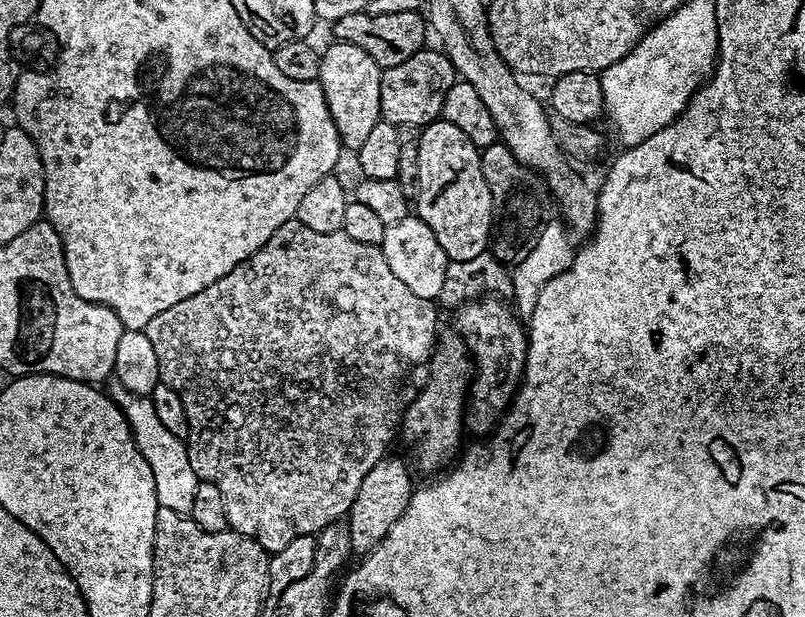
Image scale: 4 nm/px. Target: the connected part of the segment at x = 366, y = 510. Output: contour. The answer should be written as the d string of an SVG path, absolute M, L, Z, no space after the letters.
M385 455L384 459L379 460L374 466L374 470L370 470L366 478L362 478L362 486L358 486L358 494L354 497L346 517L350 530L350 546L353 553L360 558L373 552L378 542L382 542L382 538L390 534L390 526L394 526L394 522L402 518L414 491L413 469L410 464L408 469L408 464L402 457L392 455Z

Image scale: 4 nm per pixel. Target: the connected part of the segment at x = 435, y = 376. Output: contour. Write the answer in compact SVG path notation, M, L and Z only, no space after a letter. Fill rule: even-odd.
M455 339L445 344L443 341L433 351L430 361L432 381L413 400L411 397L402 417L402 436L416 443L415 467L424 472L439 473L461 451L460 435L466 432L464 423L466 389L470 384L470 353L463 339Z

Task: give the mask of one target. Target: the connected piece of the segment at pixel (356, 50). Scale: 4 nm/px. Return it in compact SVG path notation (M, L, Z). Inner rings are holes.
M332 42L320 57L320 85L326 94L326 106L345 149L359 150L370 135L370 129L382 119L380 114L380 73L382 69L362 46Z

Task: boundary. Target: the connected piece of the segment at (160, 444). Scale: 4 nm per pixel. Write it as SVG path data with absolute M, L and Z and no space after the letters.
M115 378L107 381L106 391L108 397L124 411L134 442L142 458L146 458L146 463L150 465L150 470L154 474L157 505L175 512L191 513L194 506L194 490L198 490L201 481L194 474L194 466L190 466L187 443L181 437L170 434L170 430L166 430L166 426L158 419L158 413L154 411L151 396L134 394L126 390L126 386L122 386L122 382Z

